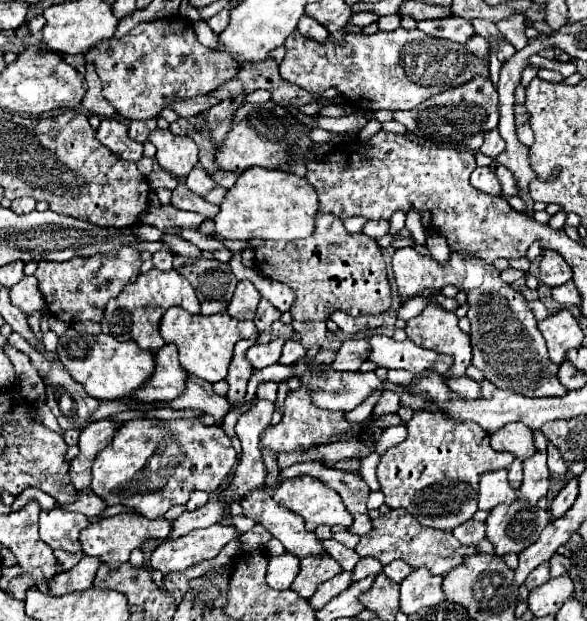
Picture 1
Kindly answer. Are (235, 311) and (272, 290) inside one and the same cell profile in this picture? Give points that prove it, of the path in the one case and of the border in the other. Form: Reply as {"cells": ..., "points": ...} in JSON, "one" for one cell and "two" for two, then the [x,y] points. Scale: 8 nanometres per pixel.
{"cells":"two","points":[[239,282],[245,280],[251,281],[256,286],[256,289],[258,289],[258,291],[262,294],[263,298]]}

